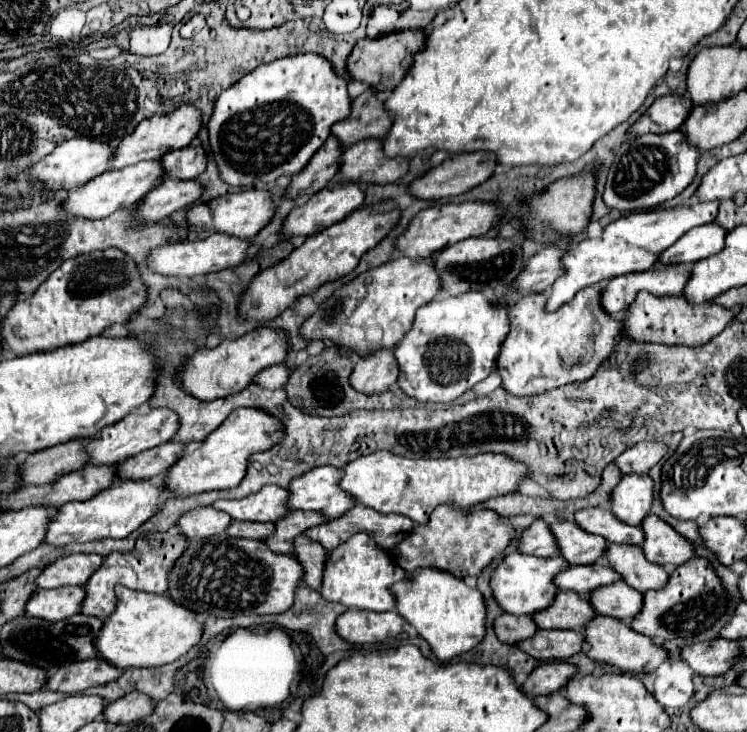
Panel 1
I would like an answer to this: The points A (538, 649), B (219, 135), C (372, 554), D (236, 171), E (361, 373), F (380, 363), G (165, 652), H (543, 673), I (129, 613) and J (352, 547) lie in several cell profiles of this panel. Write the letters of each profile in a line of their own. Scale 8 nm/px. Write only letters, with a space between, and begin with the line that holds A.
A
B D
C J
E F
G I
H

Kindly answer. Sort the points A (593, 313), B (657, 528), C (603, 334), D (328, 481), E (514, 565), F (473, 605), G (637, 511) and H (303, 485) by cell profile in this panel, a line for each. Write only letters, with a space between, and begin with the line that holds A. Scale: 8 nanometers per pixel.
A C
B
D H
E
F
G

